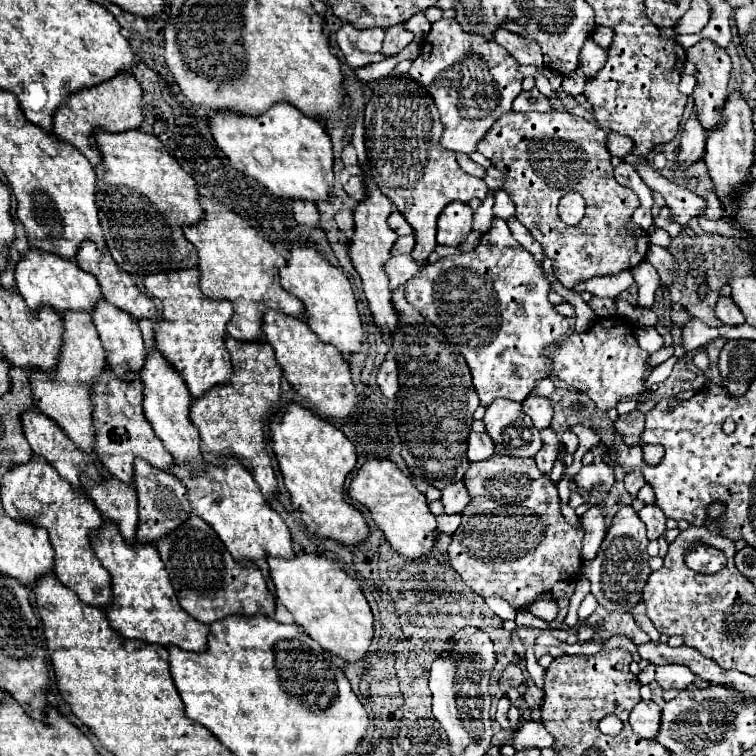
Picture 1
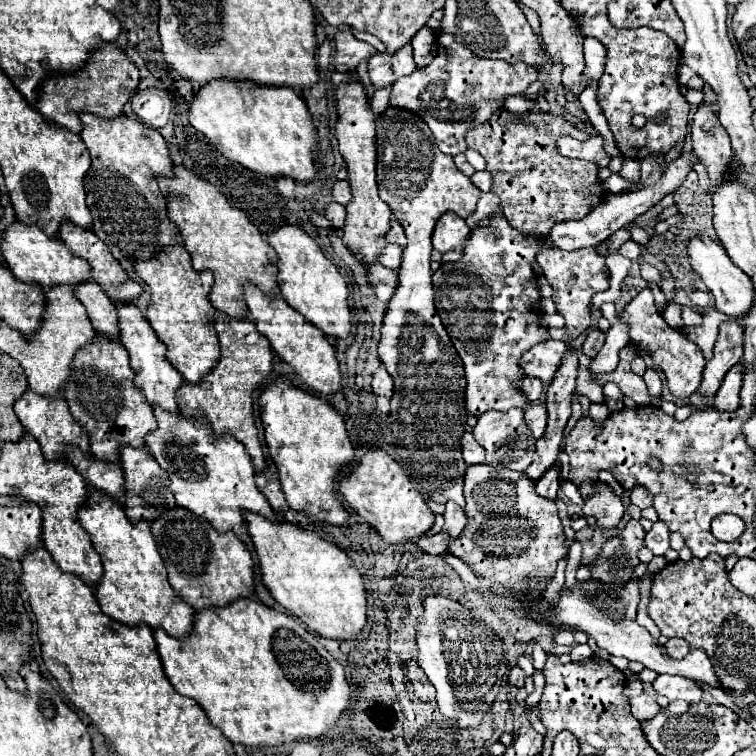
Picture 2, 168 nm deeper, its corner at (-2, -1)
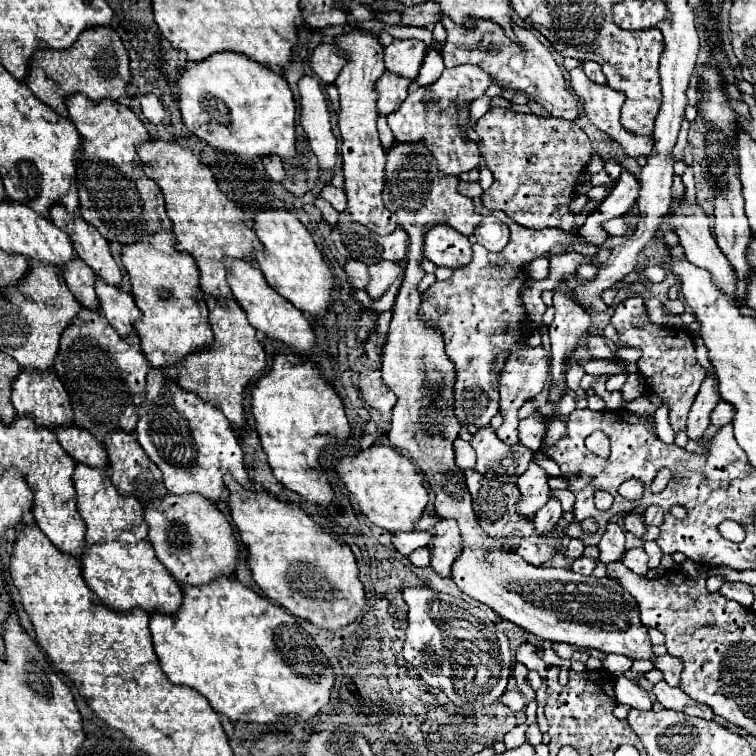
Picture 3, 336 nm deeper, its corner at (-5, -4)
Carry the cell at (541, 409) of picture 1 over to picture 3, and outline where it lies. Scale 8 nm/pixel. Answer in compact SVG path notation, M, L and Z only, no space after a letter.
M533 413L527 419L519 421L519 443L525 445L531 451L537 451L541 447L541 441L545 437L545 425L543 425L543 415Z

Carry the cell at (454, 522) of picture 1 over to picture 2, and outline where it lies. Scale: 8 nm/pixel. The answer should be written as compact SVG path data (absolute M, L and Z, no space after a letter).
M438 532L438 534L432 534L432 536L420 538L416 544L418 544L420 550L424 550L428 554L440 554L440 552L448 550L448 542L450 540L446 540L446 532Z

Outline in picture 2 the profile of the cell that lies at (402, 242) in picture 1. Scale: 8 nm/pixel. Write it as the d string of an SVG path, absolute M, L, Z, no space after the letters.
M388 244L388 246L382 250L380 264L384 264L386 268L398 270L398 268L400 268L400 262L402 262L402 252L404 252L402 246L398 246L398 244Z

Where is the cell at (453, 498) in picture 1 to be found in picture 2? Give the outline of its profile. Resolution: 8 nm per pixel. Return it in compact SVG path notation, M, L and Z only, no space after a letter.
M448 500L448 502L446 502L444 520L446 520L446 522L444 522L444 528L442 528L442 530L446 530L446 532L450 534L450 538L456 540L458 534L462 532L462 528L466 526L466 514L464 514L464 510L462 510L456 502Z

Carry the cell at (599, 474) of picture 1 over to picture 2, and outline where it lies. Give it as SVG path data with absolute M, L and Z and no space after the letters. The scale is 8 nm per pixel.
M602 480L592 482L592 488L594 492L588 498L584 498L582 512L586 516L594 516L604 528L614 528L624 514L624 504L620 496L614 492L612 486L608 486Z

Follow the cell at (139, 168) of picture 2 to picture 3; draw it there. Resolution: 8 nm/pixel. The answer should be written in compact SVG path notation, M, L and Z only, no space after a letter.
M75 93L65 99L69 119L75 123L81 139L83 153L77 161L77 189L79 189L79 213L97 227L107 241L121 245L137 241L143 233L171 231L171 221L165 213L163 193L155 181L143 173L137 145L149 141L149 133L141 119L125 105L117 101L89 101L83 93Z

